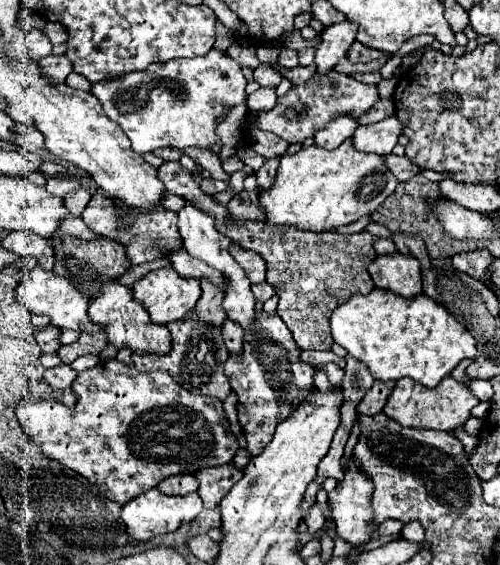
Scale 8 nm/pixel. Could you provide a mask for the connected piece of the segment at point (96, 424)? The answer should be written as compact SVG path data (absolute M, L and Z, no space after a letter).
M119 360L99 362L95 368L79 372L73 382L77 404L67 408L54 400L21 398L19 424L33 446L47 458L61 462L73 472L95 484L101 494L113 502L127 504L149 488L155 488L163 478L175 474L195 474L209 466L223 466L233 460L239 450L239 442L231 432L223 402L217 398L205 398L187 392L173 378L161 370L137 372L133 364Z

